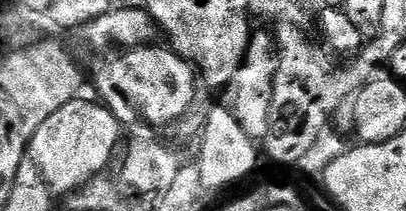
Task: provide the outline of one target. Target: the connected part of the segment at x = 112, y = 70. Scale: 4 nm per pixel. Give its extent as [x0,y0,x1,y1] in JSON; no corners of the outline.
[93,47,199,127]

